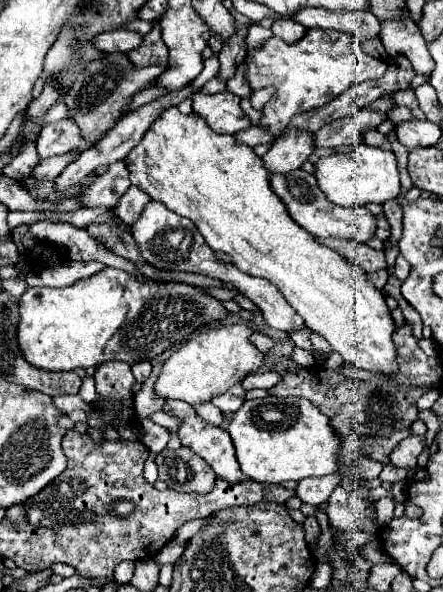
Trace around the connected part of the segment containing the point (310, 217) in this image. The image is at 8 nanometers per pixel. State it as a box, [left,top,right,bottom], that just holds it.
[271,168,377,244]

